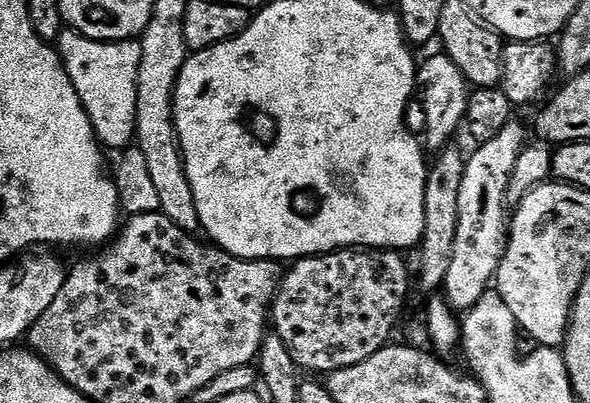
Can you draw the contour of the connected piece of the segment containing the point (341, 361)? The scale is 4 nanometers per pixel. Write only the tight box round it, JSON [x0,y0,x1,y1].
[272,248,412,376]

